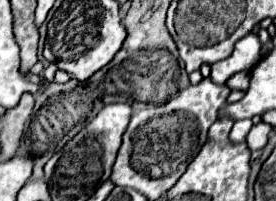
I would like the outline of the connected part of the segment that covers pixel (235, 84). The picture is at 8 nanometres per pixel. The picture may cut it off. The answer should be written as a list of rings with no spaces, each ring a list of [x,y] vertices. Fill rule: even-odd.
[[[246,71],[239,72],[232,76],[227,82],[226,85],[231,90],[241,90],[246,92],[250,85],[250,73]]]

